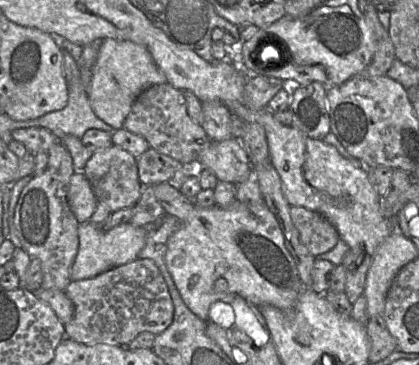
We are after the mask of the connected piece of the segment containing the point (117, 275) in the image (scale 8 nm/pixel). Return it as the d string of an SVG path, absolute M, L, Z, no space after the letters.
M137 258L96 277L71 281L64 293L74 306L72 319L64 325L64 335L70 340L83 344L126 346L142 332L150 332L155 336L162 333L173 320L173 304L167 285L160 270L150 259Z

